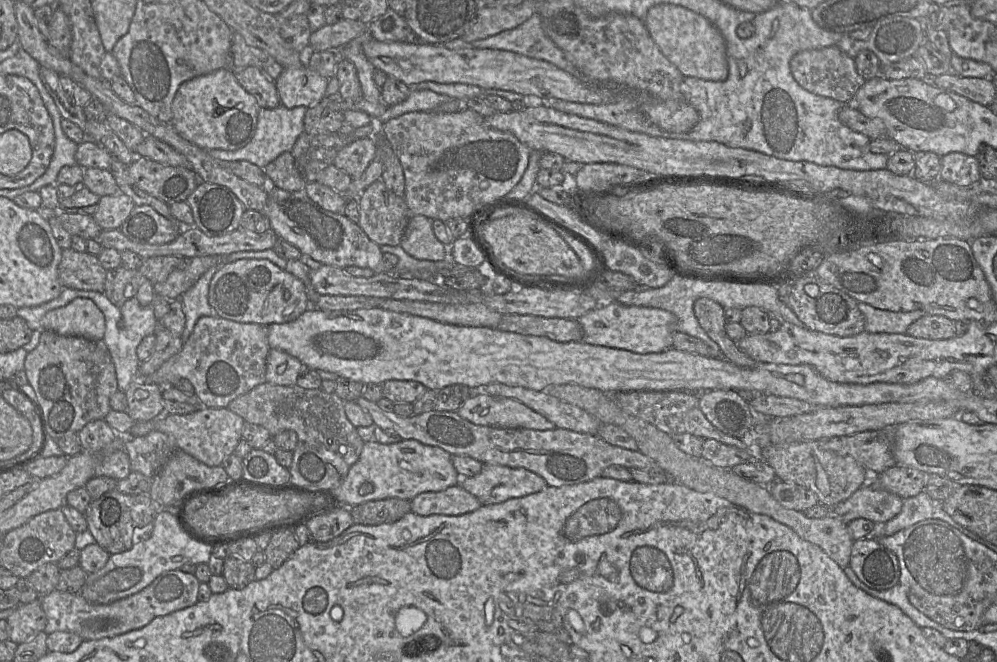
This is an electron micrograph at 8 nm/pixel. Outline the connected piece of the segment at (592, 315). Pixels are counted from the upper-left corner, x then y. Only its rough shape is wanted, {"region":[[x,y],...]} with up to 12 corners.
{"region":[[617,302],[577,320],[583,342],[638,354],[672,348],[675,316]]}

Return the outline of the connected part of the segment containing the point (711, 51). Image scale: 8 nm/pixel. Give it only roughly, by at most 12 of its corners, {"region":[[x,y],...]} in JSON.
{"region":[[673,4],[645,27],[683,74],[724,81],[726,44],[704,16]]}

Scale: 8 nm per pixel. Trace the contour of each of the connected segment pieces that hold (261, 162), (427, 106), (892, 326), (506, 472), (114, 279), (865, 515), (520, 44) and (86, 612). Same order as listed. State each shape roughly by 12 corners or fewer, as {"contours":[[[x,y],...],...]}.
{"contours":[[[308,107],[260,108],[251,141],[209,149],[221,161],[263,169],[292,151]],[[411,90],[401,103],[388,106],[381,126],[409,112],[428,112],[452,97],[431,90]],[[858,302],[869,333],[904,334],[926,313],[893,312]],[[483,464],[458,485],[482,505],[548,486],[530,470]],[[123,266],[107,271],[104,295],[116,306],[137,295],[144,277]],[[874,479],[831,513],[854,519],[886,523],[904,499]],[[539,13],[514,29],[472,42],[547,61],[583,78],[545,33]],[[171,570],[104,605],[39,596],[44,632],[114,637],[198,602],[200,581]]]}

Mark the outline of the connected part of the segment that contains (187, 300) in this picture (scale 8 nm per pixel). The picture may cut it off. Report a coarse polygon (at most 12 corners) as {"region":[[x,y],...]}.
{"region":[[218,267],[206,271],[181,295],[186,322],[183,344],[201,317],[214,317],[208,301]]}

